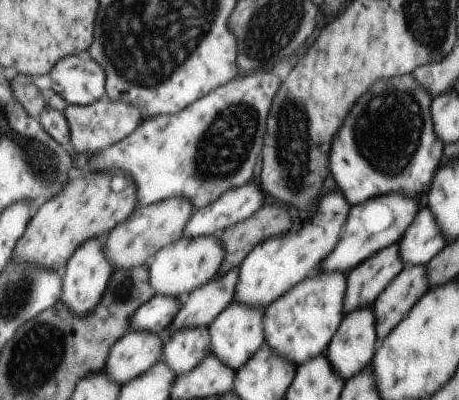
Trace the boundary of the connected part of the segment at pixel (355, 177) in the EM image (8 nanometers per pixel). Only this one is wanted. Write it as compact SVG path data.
M408 73L376 82L376 86L372 86L372 90L368 90L368 94L364 94L356 106L352 106L352 114L348 114L344 130L340 130L340 134L336 134L336 142L332 142L331 162L336 190L351 206L382 194L400 192L412 198L427 192L440 164L443 147L431 120L432 101L432 94L428 94L428 90L420 86L419 80Z

